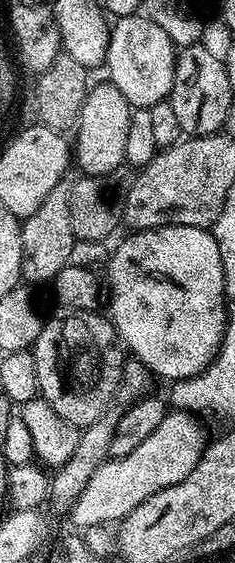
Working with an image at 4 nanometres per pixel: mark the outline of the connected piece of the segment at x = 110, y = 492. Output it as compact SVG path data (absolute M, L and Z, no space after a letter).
M169 410L162 417L162 425L138 445L126 457L109 458L90 477L86 489L78 497L78 501L71 507L70 515L80 529L100 524L116 525L126 518L142 501L154 497L162 489L170 485L178 485L178 481L186 481L190 473L204 456L206 438L200 428L201 420L195 414L187 411Z

